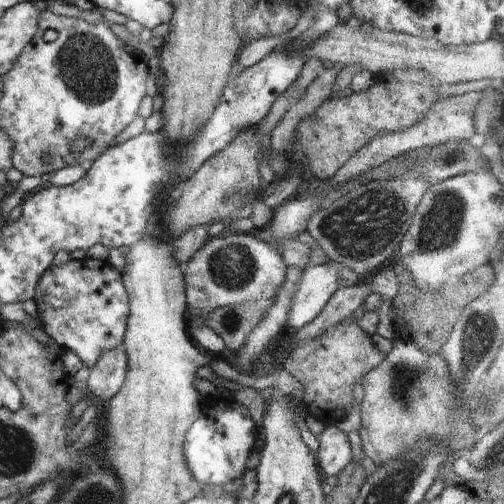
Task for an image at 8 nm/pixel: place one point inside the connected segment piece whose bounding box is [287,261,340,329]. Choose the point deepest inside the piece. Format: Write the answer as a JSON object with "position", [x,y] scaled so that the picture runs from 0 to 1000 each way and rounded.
{"position":[631,562]}

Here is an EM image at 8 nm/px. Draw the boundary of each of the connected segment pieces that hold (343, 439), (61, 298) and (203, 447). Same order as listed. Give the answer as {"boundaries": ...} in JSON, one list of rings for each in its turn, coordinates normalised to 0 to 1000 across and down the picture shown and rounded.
{"boundaries":[[[[645,845],[629,865],[633,889],[623,897],[637,940],[671,944],[702,913],[690,863],[665,847]]],[[[171,508],[159,516],[139,514],[123,528],[103,526],[75,556],[65,593],[73,603],[79,649],[127,694],[147,698],[165,726],[181,732],[208,696],[230,692],[230,698],[238,698],[252,653],[256,587],[240,542],[212,514],[181,514]]],[[[405,790],[403,804],[399,806],[399,823],[377,843],[369,855],[365,871],[363,899],[381,938],[381,944],[395,956],[409,962],[444,962],[458,958],[476,944],[496,925],[492,915],[504,907],[506,897],[506,869],[510,845],[500,835],[492,812],[478,802],[460,800],[448,802],[421,802],[425,794]]]]}

